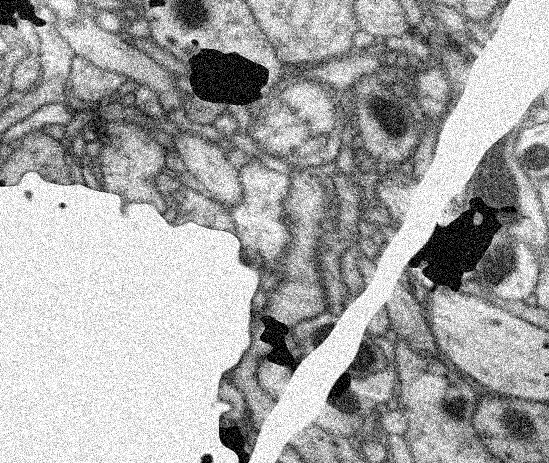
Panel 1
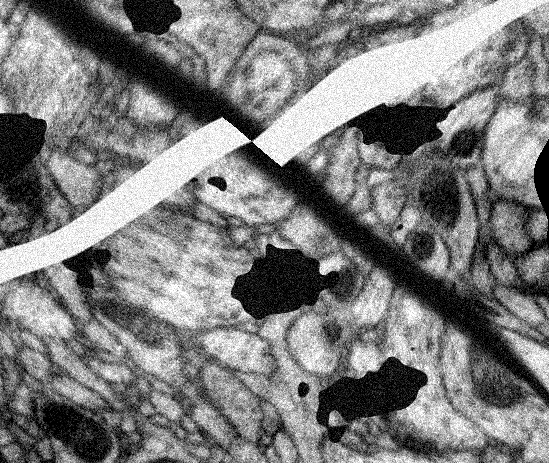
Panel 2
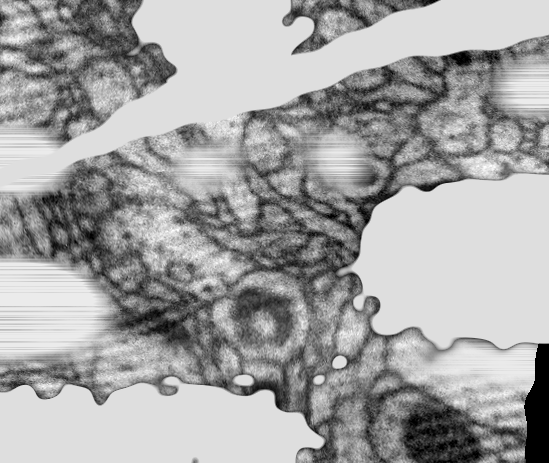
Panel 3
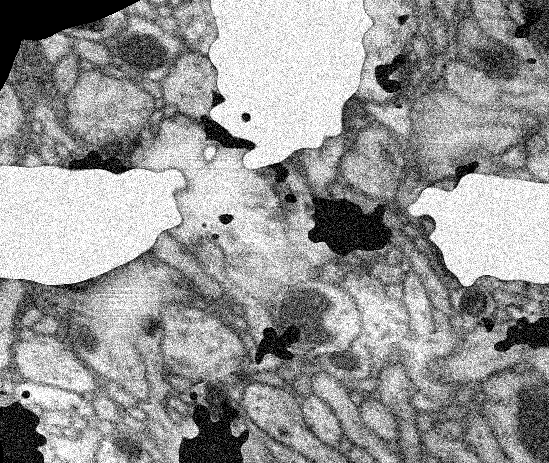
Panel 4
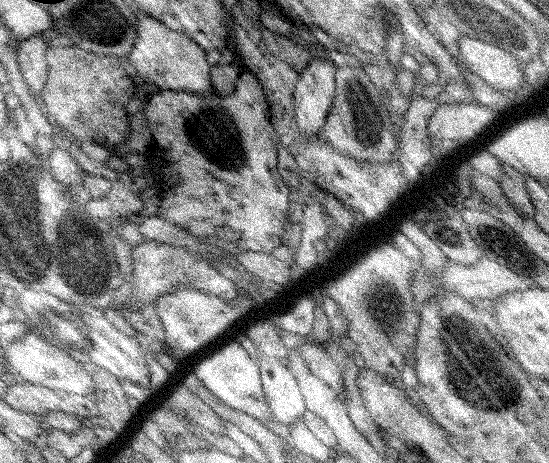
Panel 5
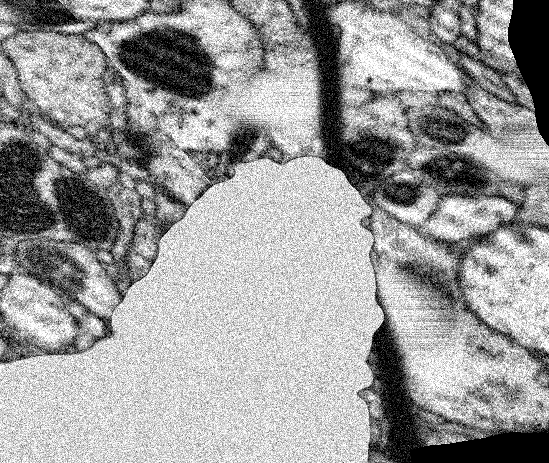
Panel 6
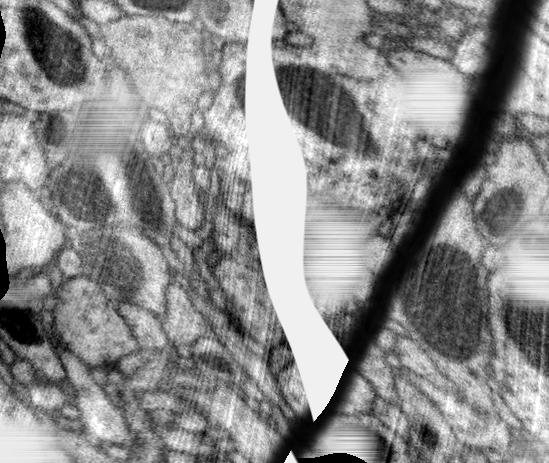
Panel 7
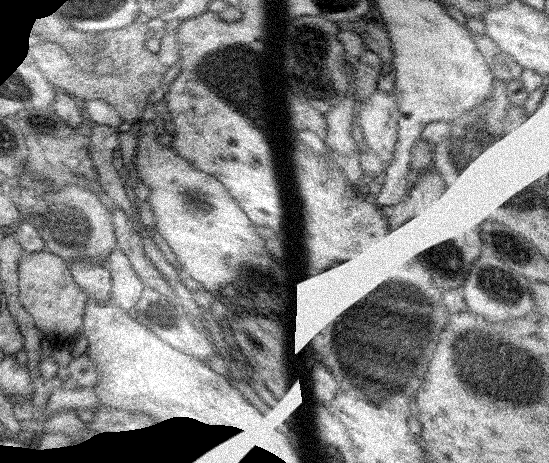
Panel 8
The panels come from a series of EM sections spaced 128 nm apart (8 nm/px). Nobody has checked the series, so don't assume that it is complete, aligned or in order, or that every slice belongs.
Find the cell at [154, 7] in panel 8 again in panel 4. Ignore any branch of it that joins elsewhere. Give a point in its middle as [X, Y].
[194, 84]

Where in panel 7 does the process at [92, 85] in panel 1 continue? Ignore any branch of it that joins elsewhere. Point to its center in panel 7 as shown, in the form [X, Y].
[166, 60]

